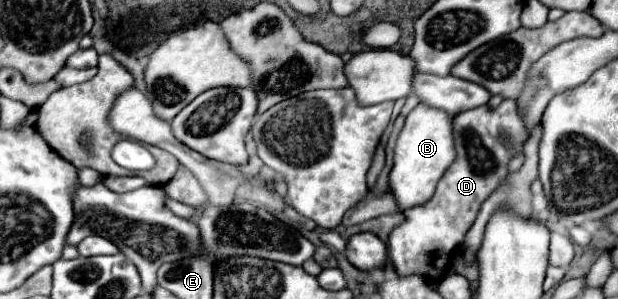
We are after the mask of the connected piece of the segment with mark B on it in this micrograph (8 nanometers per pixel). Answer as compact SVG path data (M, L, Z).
M423 102L417 104L411 110L411 114L405 118L405 126L399 132L399 138L395 144L395 164L389 176L391 190L401 210L429 200L437 188L437 182L441 180L449 164L453 164L453 160L455 160L455 146L453 146L451 116Z

